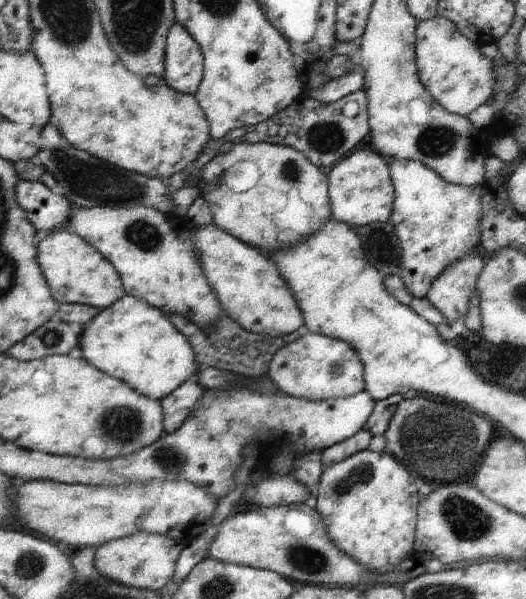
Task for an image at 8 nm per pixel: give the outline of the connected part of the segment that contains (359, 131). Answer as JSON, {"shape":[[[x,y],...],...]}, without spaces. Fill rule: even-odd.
{"shape":[[[363,89],[348,94],[331,104],[321,104],[313,98],[301,96],[287,106],[285,110],[274,114],[273,118],[268,118],[263,124],[255,126],[255,130],[252,132],[246,132],[245,136],[238,141],[247,142],[247,144],[265,143],[289,146],[289,148],[301,152],[315,166],[329,168],[341,160],[351,148],[355,148],[369,134],[368,120],[367,97]],[[348,102],[355,102],[359,108],[357,115],[351,118],[343,114],[343,107]]]}

